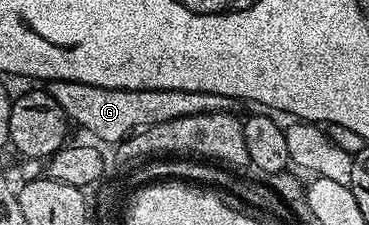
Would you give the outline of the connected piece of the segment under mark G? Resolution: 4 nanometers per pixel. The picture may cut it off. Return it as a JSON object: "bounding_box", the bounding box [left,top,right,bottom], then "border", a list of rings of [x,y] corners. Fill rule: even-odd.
{"bounding_box":[49,79,232,145],"border":[[[55,79],[49,84],[50,96],[64,109],[67,120],[83,127],[90,135],[117,145],[127,135],[143,127],[158,125],[176,117],[190,117],[196,113],[230,111],[232,100],[216,93],[196,93],[180,89],[152,89],[151,91],[125,91],[124,89],[104,89],[97,83],[84,83],[81,79]]]}

